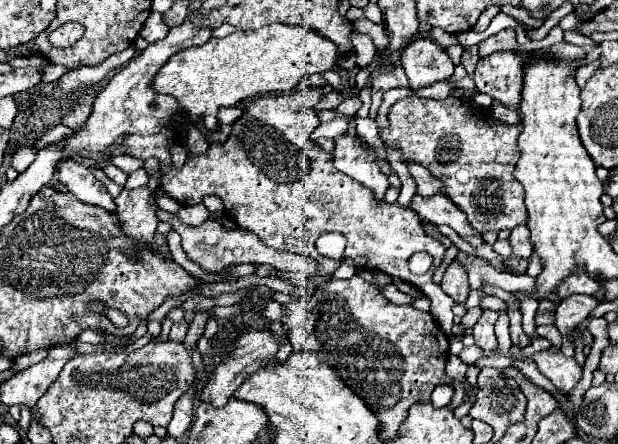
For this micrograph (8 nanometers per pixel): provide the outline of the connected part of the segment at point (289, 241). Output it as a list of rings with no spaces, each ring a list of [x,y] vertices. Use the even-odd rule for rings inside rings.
[[[321,87],[259,97],[259,105],[249,103],[245,107],[225,143],[213,143],[205,155],[189,157],[183,169],[173,169],[171,165],[169,143],[173,141],[173,131],[161,131],[151,137],[129,135],[123,147],[127,147],[129,155],[139,159],[157,157],[161,163],[159,167],[165,171],[161,189],[181,205],[197,205],[205,195],[221,197],[225,211],[239,229],[255,233],[267,247],[315,259],[319,275],[323,277],[333,275],[341,261],[319,255],[315,241],[329,231],[343,233],[347,237],[345,259],[353,259],[359,269],[383,271],[421,289],[431,299],[431,315],[437,319],[441,331],[451,335],[455,302],[431,281],[433,269],[441,265],[445,247],[437,239],[425,235],[411,209],[397,203],[379,203],[367,187],[335,169],[333,155],[325,153],[311,139],[311,133],[321,125],[313,109],[319,99]],[[417,251],[425,251],[433,257],[433,267],[423,275],[415,275],[407,267]]]

